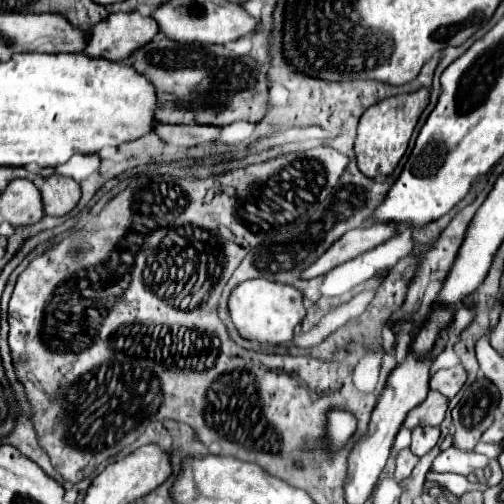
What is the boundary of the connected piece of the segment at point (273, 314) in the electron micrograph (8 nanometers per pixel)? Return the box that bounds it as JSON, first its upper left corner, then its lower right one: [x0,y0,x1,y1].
[228,279,306,345]

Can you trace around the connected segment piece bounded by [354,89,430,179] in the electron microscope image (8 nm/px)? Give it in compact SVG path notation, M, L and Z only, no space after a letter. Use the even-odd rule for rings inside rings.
M420 89L416 93L404 93L404 95L396 95L396 97L388 97L372 107L368 107L364 111L364 115L360 117L360 125L358 125L358 137L354 143L354 153L356 153L356 163L358 169L366 175L366 177L380 177L380 175L390 175L398 161L402 159L408 141L412 137L412 131L422 115L422 111L428 105L428 91Z

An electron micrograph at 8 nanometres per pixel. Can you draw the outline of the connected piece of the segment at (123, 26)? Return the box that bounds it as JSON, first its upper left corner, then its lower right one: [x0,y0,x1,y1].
[84,11,160,61]

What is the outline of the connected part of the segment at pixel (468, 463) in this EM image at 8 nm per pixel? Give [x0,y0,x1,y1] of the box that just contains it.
[432,447,488,475]

